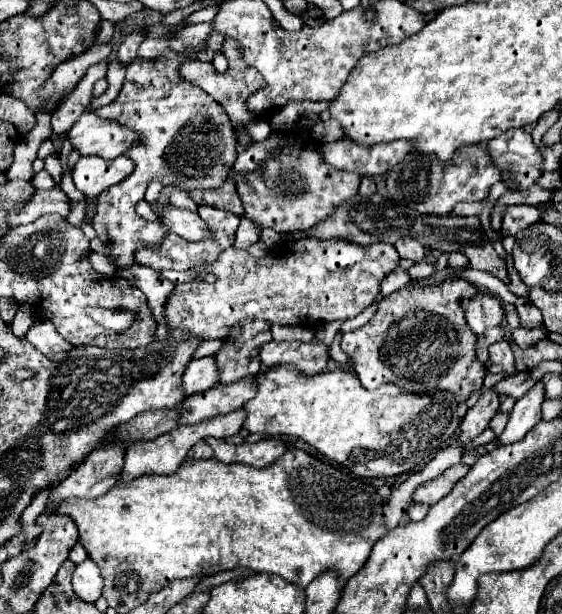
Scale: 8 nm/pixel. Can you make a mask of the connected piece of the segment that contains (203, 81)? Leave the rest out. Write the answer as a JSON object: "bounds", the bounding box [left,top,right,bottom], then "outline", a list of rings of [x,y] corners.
{"bounds":[179,38,265,128],"outline":[[[225,38],[225,42],[223,42],[223,54],[225,54],[225,58],[229,62],[229,68],[227,68],[225,74],[219,74],[213,66],[209,66],[209,62],[201,62],[201,60],[185,60],[185,64],[179,66],[179,74],[183,76],[183,80],[187,80],[187,82],[191,82],[191,84],[195,84],[195,86],[199,86],[203,90],[207,90],[225,108],[225,112],[229,114],[233,126],[241,128],[245,122],[253,120],[251,112],[245,106],[245,100],[247,100],[247,96],[251,92],[263,88],[265,80],[263,80],[263,76],[259,76],[259,72],[255,68],[251,68],[243,60],[243,46],[237,40]]]}

